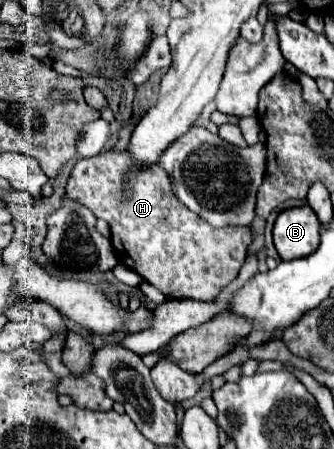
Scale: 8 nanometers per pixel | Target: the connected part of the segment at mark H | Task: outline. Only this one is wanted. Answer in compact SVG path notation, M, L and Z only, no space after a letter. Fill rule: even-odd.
M107 150L93 158L83 158L71 170L67 182L67 196L77 200L81 206L89 208L95 218L103 218L111 228L111 244L117 252L117 260L127 268L135 270L143 280L163 292L169 300L171 298L191 298L213 302L217 294L237 278L245 256L247 246L251 244L249 228L225 228L213 230L209 228L197 214L189 212L185 206L179 204L177 196L173 194L169 176L163 172L161 166L137 166L133 164L129 152L113 152Z

